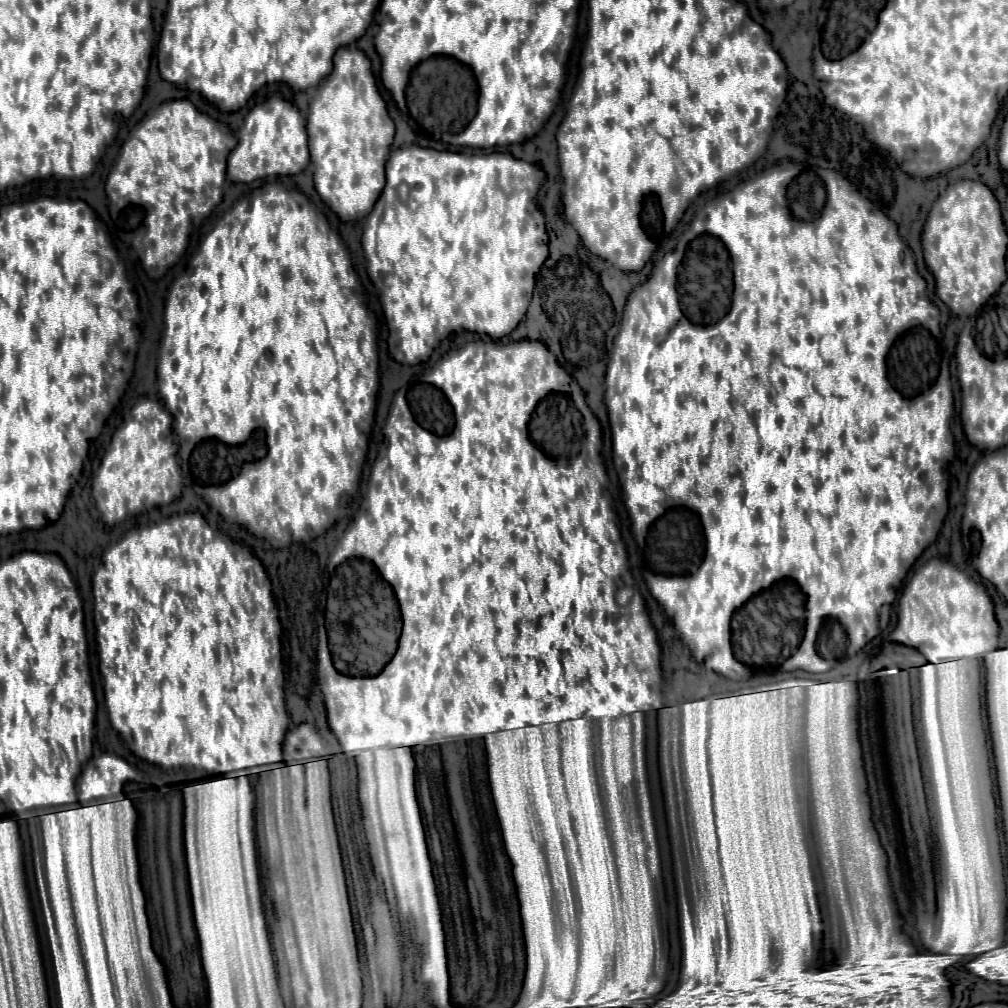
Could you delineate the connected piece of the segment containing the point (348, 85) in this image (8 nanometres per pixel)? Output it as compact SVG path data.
M345 46L335 52L333 62L333 72L317 86L309 104L307 134L315 188L323 202L347 222L369 214L383 192L385 160L393 144L395 124L377 88L369 56L357 46Z

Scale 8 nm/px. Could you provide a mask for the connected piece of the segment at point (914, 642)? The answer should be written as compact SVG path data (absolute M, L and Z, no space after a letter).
M933 558L927 564L923 564L903 588L903 594L899 600L899 622L891 634L891 640L905 646L913 646L930 663L939 664L959 660L959 658L979 658L981 654L995 650L997 634L999 634L999 624L995 620L993 600L987 594L985 586L973 580L969 574L965 574L959 566L951 564L949 560Z

